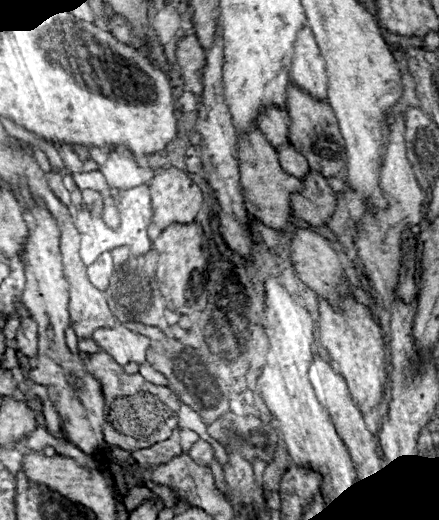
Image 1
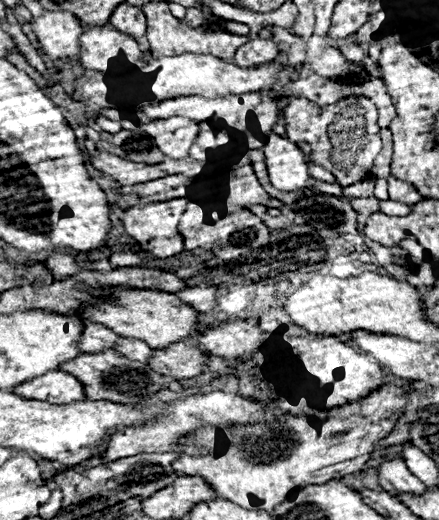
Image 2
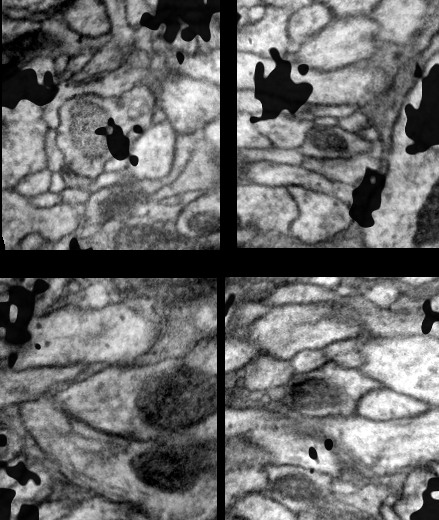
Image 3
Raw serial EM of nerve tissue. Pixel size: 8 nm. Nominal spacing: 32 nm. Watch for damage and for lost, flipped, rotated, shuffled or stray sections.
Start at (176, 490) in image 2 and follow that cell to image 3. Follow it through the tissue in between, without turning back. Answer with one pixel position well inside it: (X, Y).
(268, 518)

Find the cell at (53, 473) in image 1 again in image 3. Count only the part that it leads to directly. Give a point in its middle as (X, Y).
(16, 150)

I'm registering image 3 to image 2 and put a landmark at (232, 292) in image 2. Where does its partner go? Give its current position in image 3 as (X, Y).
(209, 311)

